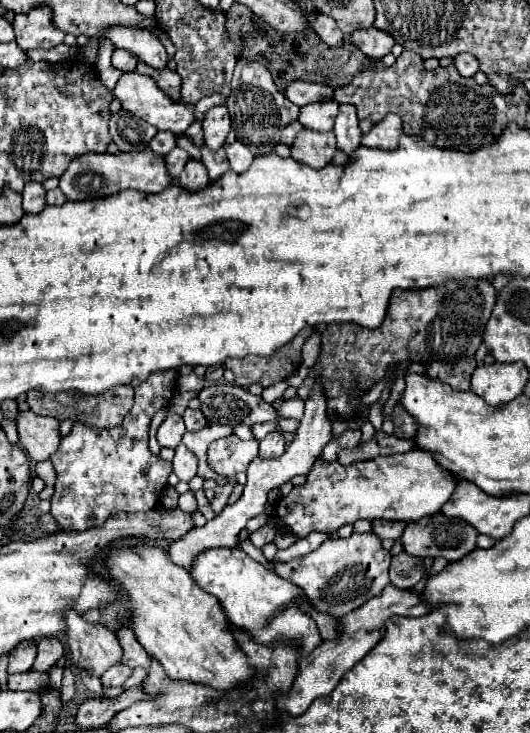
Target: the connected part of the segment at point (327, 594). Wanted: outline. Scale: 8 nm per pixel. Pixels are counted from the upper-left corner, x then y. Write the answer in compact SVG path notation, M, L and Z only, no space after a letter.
M353 533L347 539L331 537L319 549L297 557L289 563L275 563L277 575L295 583L305 591L317 611L341 619L349 611L361 607L365 601L379 597L389 585L391 553L381 547L381 539L373 533Z

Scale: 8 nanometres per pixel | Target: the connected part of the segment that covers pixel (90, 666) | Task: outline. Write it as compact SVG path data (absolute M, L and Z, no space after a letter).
M67 611L67 645L73 663L89 675L99 677L99 671L123 661L123 651L117 635L103 625L89 625L75 611Z

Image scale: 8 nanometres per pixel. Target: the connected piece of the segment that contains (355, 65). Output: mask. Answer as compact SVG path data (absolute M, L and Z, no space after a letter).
M233 3L227 15L227 33L231 43L235 45L237 59L257 61L269 69L273 81L281 93L291 81L313 81L327 85L331 89L345 87L357 73L375 65L373 59L367 59L351 39L343 39L341 47L325 45L317 33L301 31L301 33L281 33L275 31L269 23L265 23L259 15L255 15L249 7Z

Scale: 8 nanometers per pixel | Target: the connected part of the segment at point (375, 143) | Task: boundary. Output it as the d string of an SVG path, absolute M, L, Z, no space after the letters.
M387 115L381 123L377 123L369 133L361 137L361 145L365 147L377 147L377 149L395 149L399 143L403 127L397 115Z

